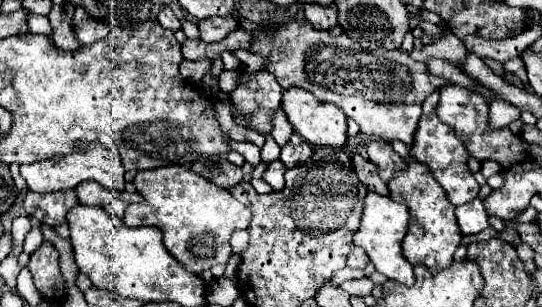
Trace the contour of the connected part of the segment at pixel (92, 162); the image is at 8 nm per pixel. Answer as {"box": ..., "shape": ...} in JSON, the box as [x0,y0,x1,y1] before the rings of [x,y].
{"box":[21,145,125,193],"shape":[[[77,145],[77,149],[79,151],[73,151],[69,155],[21,165],[21,175],[27,181],[29,191],[51,193],[51,191],[61,191],[61,189],[73,189],[81,181],[87,181],[87,179],[93,179],[111,191],[123,191],[125,189],[125,181],[123,181],[125,169],[123,169],[121,155],[117,149],[105,149],[103,145]]]}

